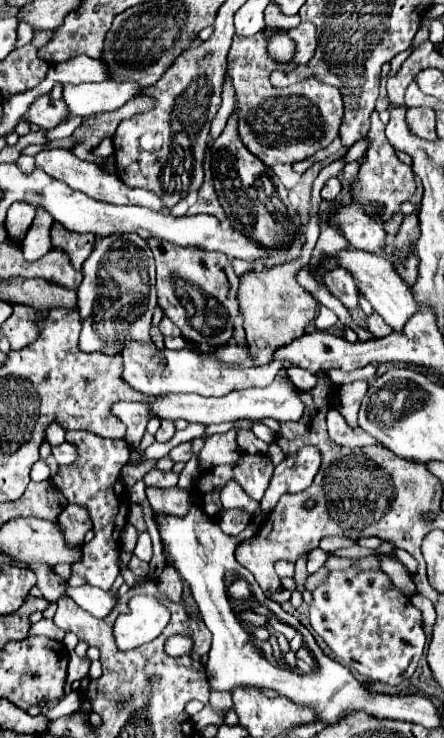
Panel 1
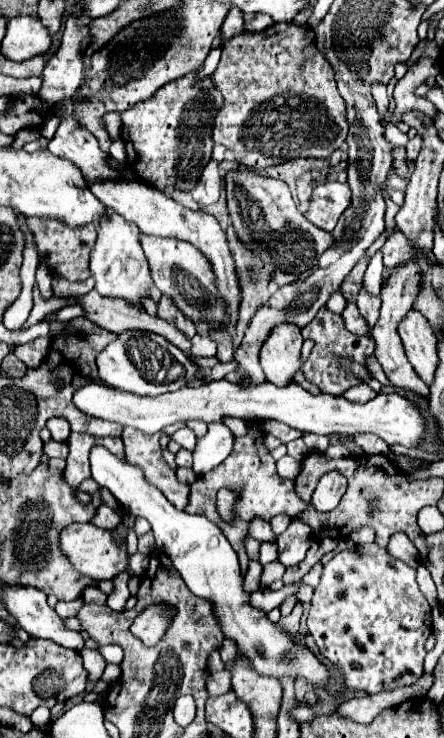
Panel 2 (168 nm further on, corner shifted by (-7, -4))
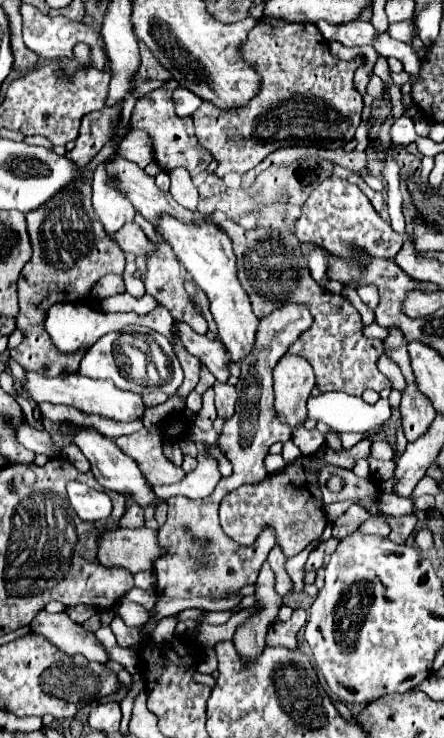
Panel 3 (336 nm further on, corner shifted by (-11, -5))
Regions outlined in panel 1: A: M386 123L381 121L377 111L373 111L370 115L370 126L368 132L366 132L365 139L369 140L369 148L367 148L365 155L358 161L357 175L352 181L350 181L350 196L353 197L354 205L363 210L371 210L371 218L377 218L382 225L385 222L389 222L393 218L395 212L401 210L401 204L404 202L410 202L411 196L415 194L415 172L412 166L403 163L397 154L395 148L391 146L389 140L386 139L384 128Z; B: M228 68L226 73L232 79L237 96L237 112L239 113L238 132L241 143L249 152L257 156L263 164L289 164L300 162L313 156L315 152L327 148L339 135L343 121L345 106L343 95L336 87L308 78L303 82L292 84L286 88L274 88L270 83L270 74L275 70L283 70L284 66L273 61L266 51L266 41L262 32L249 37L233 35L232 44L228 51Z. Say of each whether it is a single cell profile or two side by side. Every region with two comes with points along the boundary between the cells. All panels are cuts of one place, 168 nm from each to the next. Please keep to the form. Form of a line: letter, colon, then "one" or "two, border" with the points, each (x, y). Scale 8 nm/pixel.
A: one
B: one

